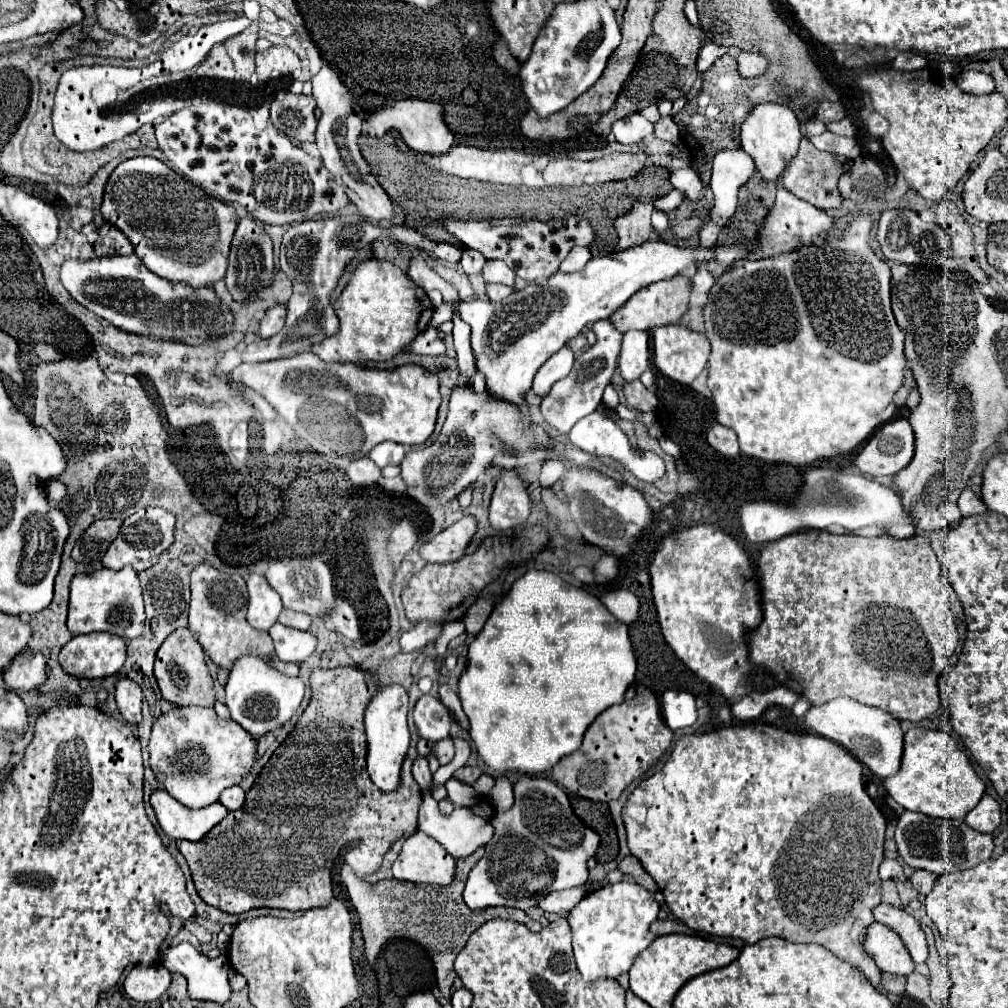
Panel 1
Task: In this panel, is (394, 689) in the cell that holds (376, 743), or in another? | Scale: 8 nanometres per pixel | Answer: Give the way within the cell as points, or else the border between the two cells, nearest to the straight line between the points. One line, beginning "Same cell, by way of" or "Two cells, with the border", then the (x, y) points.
Same cell, by way of (379, 716)

